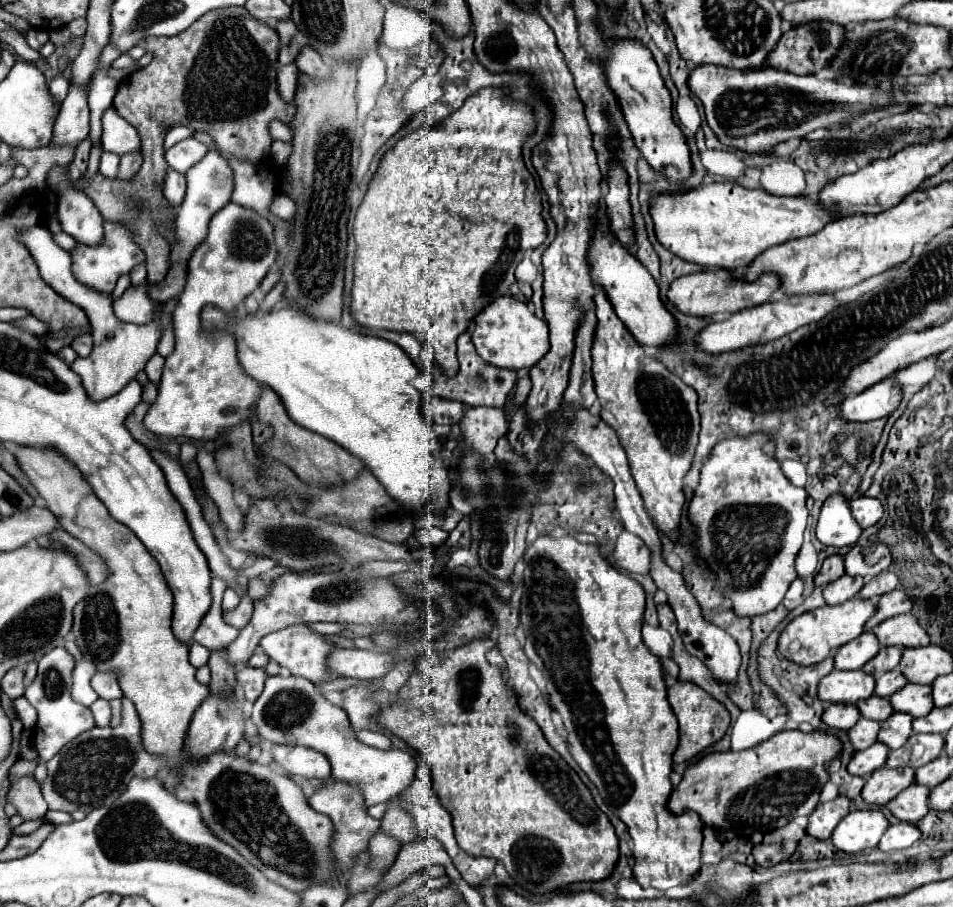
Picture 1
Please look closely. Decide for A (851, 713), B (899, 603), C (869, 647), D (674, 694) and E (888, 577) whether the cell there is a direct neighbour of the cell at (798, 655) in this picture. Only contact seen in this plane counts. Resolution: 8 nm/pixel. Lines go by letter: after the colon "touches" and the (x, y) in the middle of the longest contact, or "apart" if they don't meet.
A: apart
B: touches (873, 614)
C: touches (849, 641)
D: apart
E: touches (867, 598)

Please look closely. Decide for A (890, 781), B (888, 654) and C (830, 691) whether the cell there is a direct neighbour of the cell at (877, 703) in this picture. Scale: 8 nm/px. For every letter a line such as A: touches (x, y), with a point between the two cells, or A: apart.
A: apart
B: apart
C: touches (866, 697)

